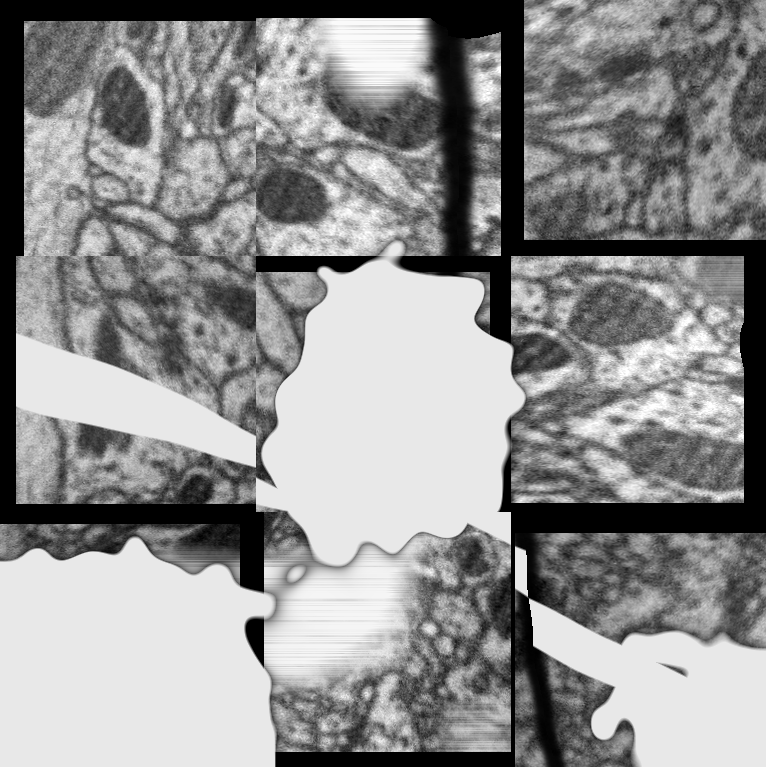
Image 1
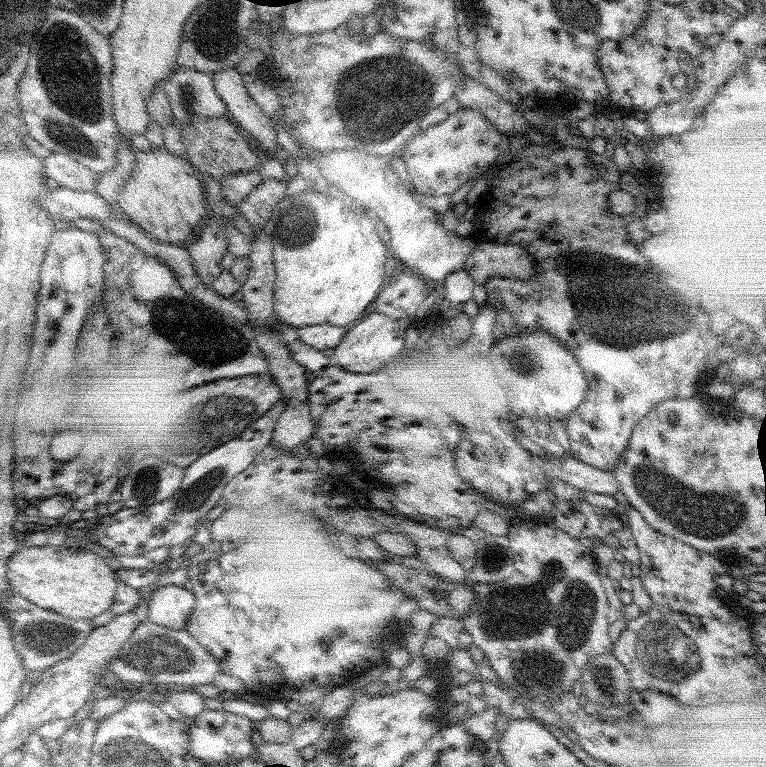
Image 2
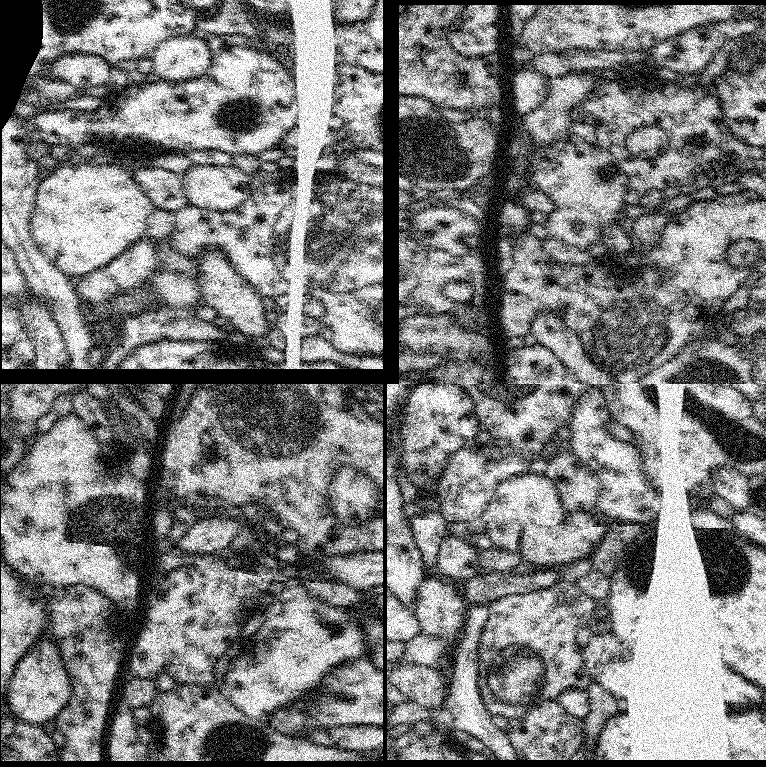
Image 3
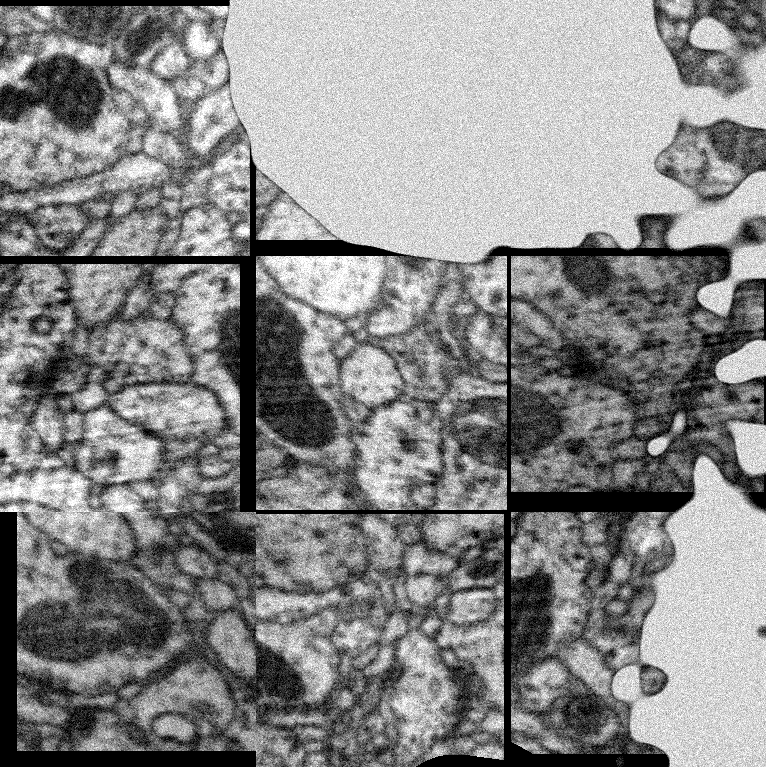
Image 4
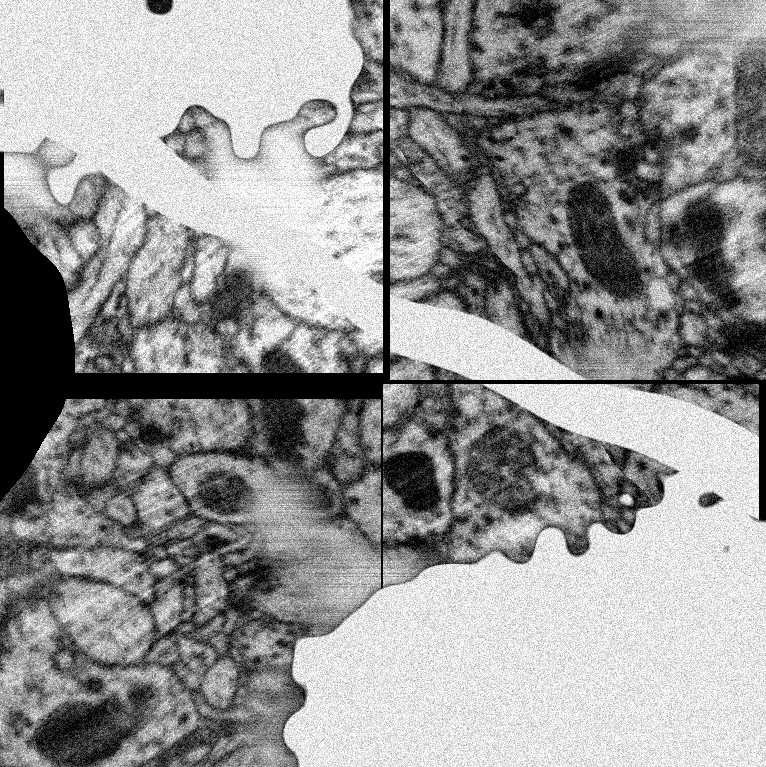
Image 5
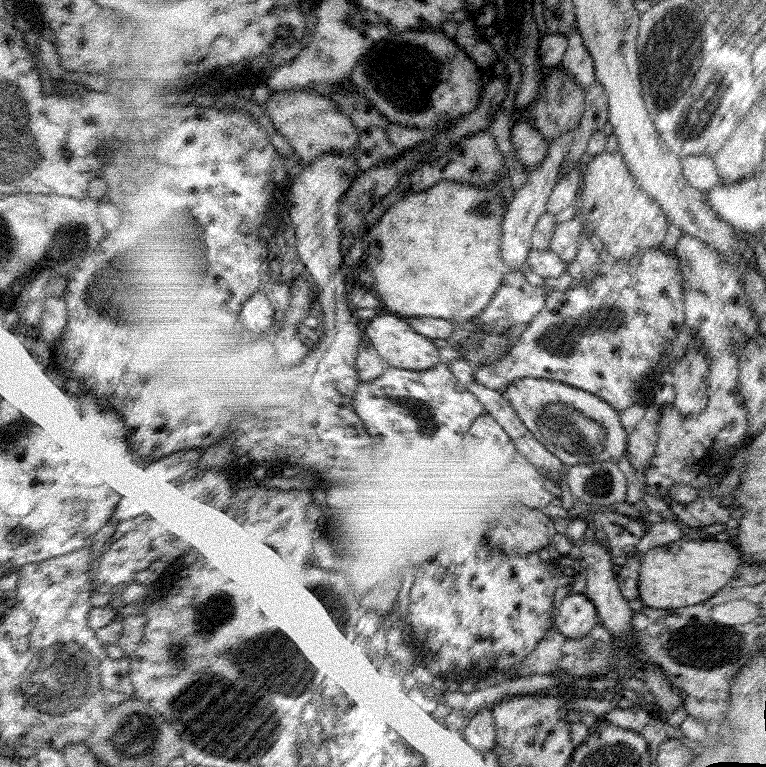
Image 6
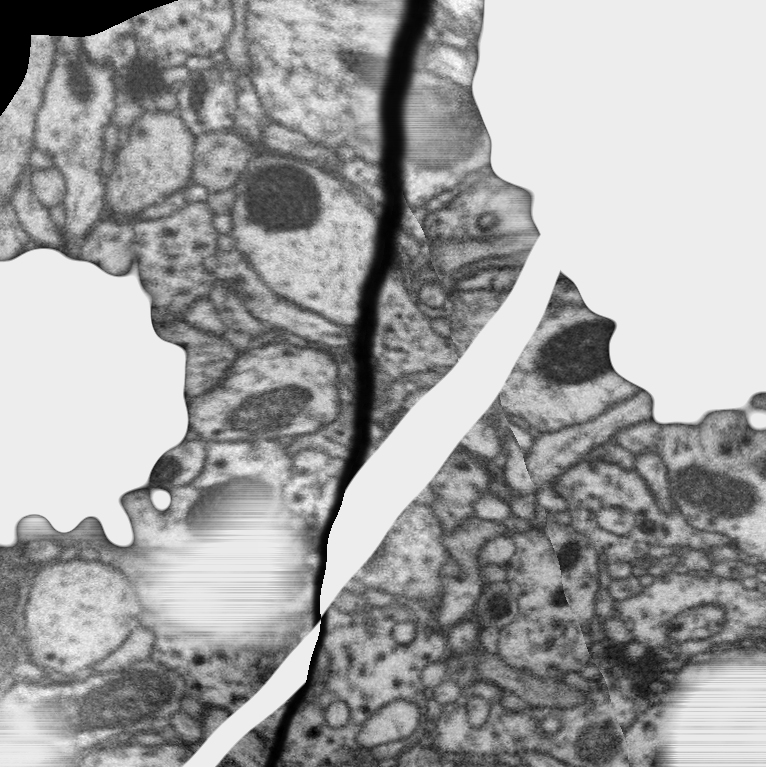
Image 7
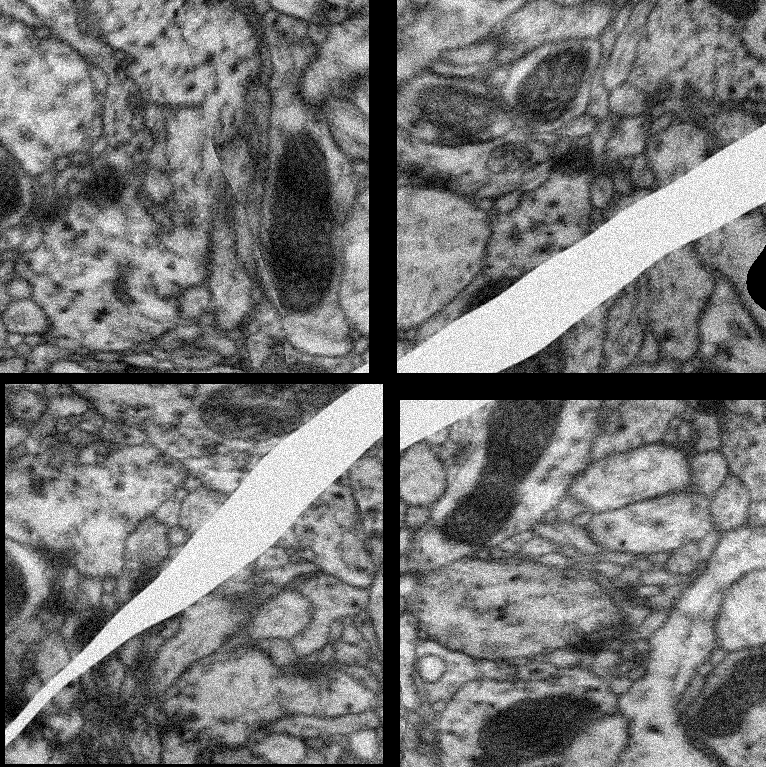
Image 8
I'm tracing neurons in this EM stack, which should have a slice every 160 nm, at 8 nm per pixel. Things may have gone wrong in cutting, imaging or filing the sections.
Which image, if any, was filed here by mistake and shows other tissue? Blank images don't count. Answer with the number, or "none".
none

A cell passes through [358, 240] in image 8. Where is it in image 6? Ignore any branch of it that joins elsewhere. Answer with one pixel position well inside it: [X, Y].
[436, 260]

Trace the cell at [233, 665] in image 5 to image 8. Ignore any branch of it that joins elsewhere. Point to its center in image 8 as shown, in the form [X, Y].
[591, 755]

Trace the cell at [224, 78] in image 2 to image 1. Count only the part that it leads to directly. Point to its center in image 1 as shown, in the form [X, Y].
[263, 131]

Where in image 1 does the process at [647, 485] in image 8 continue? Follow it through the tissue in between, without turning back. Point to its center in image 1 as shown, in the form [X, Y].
[257, 427]

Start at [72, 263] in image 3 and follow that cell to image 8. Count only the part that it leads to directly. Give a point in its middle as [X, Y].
[763, 608]

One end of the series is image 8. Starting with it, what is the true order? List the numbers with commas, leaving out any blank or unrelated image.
8, 4, 5, 6, 2, 1, 7, 3

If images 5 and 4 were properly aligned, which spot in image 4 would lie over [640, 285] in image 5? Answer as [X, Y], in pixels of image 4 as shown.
[660, 289]

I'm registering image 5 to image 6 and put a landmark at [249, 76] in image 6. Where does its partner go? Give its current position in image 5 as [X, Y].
[509, 88]

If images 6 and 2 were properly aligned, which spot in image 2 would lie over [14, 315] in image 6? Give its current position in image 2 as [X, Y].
[748, 335]

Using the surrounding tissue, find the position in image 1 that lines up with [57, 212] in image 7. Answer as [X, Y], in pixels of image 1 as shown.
[126, 205]

